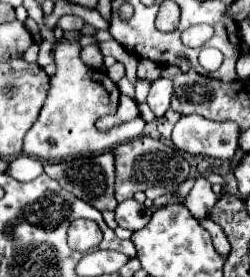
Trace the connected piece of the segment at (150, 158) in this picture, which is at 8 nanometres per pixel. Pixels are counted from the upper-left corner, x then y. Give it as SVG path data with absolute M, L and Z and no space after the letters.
M139 137L129 143L121 143L113 149L115 155L115 197L117 201L131 199L137 191L145 191L149 187L167 187L175 189L189 175L189 163L183 159L183 153L177 151L171 143Z

